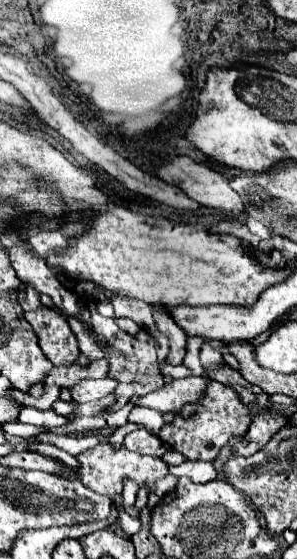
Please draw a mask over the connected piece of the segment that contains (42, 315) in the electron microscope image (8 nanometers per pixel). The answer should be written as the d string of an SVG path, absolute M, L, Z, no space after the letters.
M21 285L19 301L25 311L25 319L31 323L39 337L39 347L55 367L71 367L77 363L79 347L73 331L69 329L67 317L57 311L43 307L39 293L29 285Z

